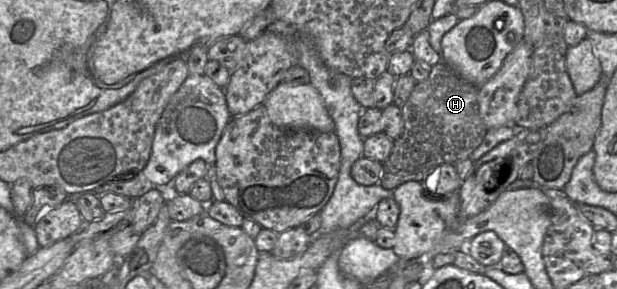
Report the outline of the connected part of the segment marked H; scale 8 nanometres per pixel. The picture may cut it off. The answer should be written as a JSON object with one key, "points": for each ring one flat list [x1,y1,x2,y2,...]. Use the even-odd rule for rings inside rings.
{"points":[[443,60,430,68,426,80,416,83,405,104,401,107,403,131,393,141,389,157,382,163,383,172,379,184,390,191,407,181,423,181,436,167,469,158,482,143,487,128,480,116,478,106,479,87,462,79]]}

